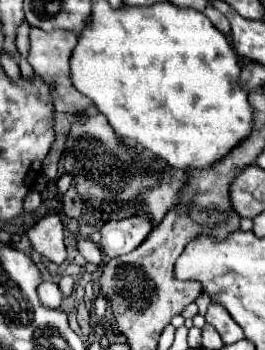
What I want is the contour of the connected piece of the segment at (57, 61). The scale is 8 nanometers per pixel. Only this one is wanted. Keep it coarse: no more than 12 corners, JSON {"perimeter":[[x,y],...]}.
{"perimeter":[[30,28],[28,64],[64,114],[96,112],[70,84],[70,30]]}

